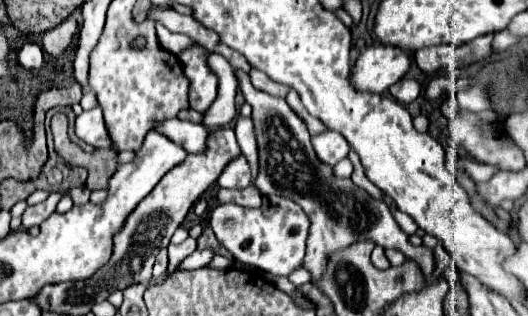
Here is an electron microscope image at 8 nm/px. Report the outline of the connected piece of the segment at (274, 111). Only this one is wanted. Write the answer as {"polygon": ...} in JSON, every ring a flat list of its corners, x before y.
{"polygon":[[236,71,236,75,246,103,252,105,252,119,258,137,260,173,256,179,256,187,264,195,282,195,298,203,310,219,304,267,312,273,312,283,322,281,330,255,334,251,350,247,354,241,374,241,374,245,380,245,384,249,394,247,402,251,408,259,416,261,422,267,424,277,432,281,436,269,434,251,424,245,414,247,410,243,410,237,394,221,384,201,370,197,362,187,356,187,350,179,334,177,332,167,318,161,310,145,310,133,306,129,306,123,288,107,284,99,254,89,248,73]]}

